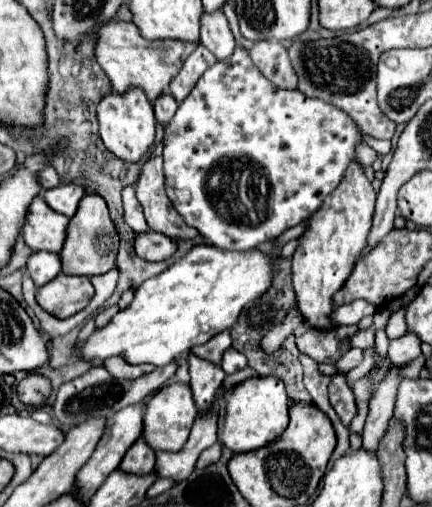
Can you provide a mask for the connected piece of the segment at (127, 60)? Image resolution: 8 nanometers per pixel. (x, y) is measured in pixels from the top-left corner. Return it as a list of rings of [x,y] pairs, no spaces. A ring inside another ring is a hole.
[[[110,20],[96,32],[96,46],[94,46],[94,58],[100,64],[100,68],[108,74],[110,84],[116,92],[126,92],[130,86],[144,88],[146,96],[150,100],[158,98],[162,92],[168,90],[170,80],[178,74],[178,68],[194,52],[198,42],[188,40],[156,40],[156,46],[150,40],[144,40],[138,32],[138,28],[132,22],[122,20]]]

